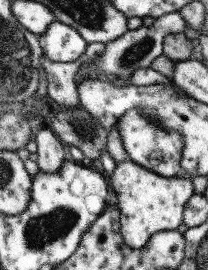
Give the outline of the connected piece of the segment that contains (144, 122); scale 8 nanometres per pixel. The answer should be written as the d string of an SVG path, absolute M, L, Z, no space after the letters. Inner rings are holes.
M134 107L120 116L116 121L116 128L120 134L123 149L128 160L165 178L181 176L180 159L184 141L178 130L162 128L156 120L150 120L148 114L140 107Z

